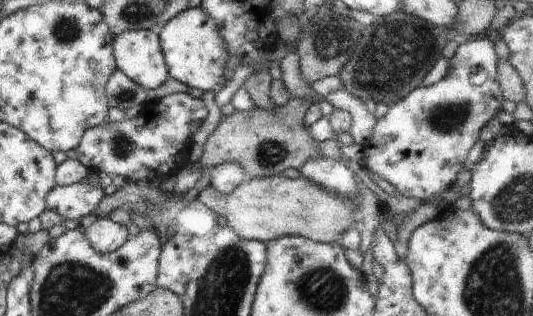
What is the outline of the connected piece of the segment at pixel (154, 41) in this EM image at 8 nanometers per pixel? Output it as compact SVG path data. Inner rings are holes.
M156 30L125 31L113 39L113 54L118 70L144 89L156 89L169 77Z

